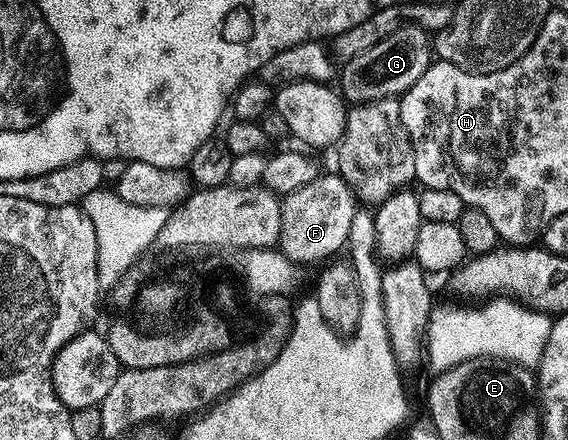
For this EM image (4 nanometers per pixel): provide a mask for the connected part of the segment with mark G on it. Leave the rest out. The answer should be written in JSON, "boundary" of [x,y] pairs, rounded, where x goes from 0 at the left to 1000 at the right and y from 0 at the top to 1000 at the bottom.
{"boundary":[[[713,59],[699,68],[699,77],[685,77],[678,95],[664,95],[657,114],[643,114],[643,123],[629,123],[629,132],[611,136],[593,200],[618,241],[702,223],[720,205],[720,195],[727,195],[727,186],[734,186],[734,177],[741,177],[741,168],[748,168],[761,141],[762,100],[754,75],[729,59]]]}

